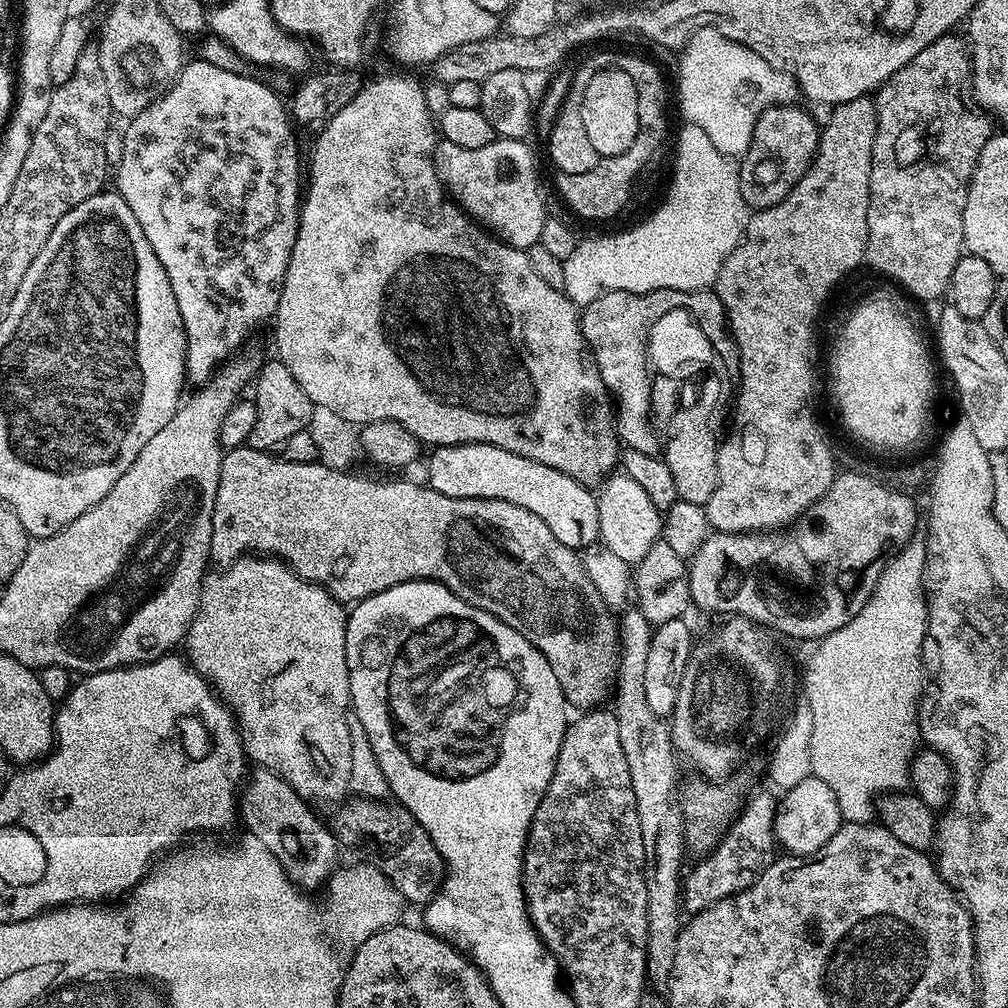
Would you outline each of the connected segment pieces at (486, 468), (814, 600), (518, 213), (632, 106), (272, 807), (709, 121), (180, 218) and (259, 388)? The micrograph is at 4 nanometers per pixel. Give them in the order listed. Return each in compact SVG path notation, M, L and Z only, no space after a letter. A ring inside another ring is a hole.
M446 444L435 449L436 452L428 460L427 487L438 490L438 494L446 494L446 498L494 498L502 502L514 502L514 506L522 506L522 510L530 510L530 514L538 514L550 526L550 534L562 542L562 546L583 550L597 543L600 538L598 526L598 506L596 496L585 485L574 478L554 470L550 466L542 466L542 462L534 462L530 458L522 458L510 450L502 450L493 444Z
M841 471L833 480L830 490L826 490L824 497L809 506L803 516L787 530L769 530L766 532L709 531L706 542L702 542L700 549L687 561L692 604L695 607L705 608L708 612L728 612L724 614L742 616L746 620L751 620L761 629L773 628L774 631L781 632L784 636L793 636L796 640L819 642L825 636L834 634L834 630L846 626L846 622L850 622L850 618L854 618L854 614L858 614L858 610L862 610L862 606L866 606L866 602L874 594L878 578L884 572L884 565L888 563L893 554L899 552L901 548L905 548L917 535L916 502L913 497L906 493L887 488L886 485L879 485L878 482L872 481L869 477L863 477L862 474Z
M497 138L490 146L481 146L474 150L465 150L454 146L454 142L441 139L434 150L436 177L444 185L447 195L481 228L487 230L496 239L504 241L512 248L527 250L531 244L540 242L542 226L546 219L544 196L540 193L540 184L536 181L536 160L527 148L524 140L505 140Z
M614 68L596 73L585 88L582 122L586 126L586 138L590 138L590 146L594 146L597 157L617 156L630 150L638 134L638 90L634 90L629 75Z
M262 767L255 769L256 773L247 777L242 791L238 796L238 816L247 831L278 862L283 866L284 872L290 878L290 882L301 890L312 890L308 888L325 887L326 881L338 867L336 861L336 848L338 839L331 827L324 824L315 816L313 805L303 800L278 774Z
M710 27L693 32L687 46L681 49L678 68L678 100L687 124L705 131L714 148L723 156L743 157L752 145L754 128L766 109L774 105L791 104L797 101L800 91L796 80L784 69L776 69L748 47L726 38Z
M199 58L190 59L183 65L180 71L180 76L173 81L171 87L164 93L160 99L153 101L152 104L146 106L138 115L129 119L126 126L128 129L123 129L122 142L122 158L120 164L115 165L114 180L116 176L116 184L114 184L115 191L119 192L120 197L126 202L126 206L130 206L130 210L134 210L134 218L138 218L138 226L142 226L142 234L146 234L146 242L150 242L150 250L154 250L154 254L158 254L158 262L162 262L162 270L166 274L166 278L170 278L170 286L174 290L174 302L178 302L178 314L182 314L182 326L186 334L186 358L184 359L184 370L186 373L186 380L189 385L203 386L216 375L218 369L225 362L233 359L237 355L236 352L248 339L252 336L252 328L259 326L263 320L271 321L276 314L276 307L280 301L282 294L282 286L286 278L286 270L290 262L290 254L292 247L296 241L296 231L300 225L300 205L302 203L302 164L300 168L300 148L296 145L296 136L292 133L294 129L293 121L290 119L289 109L286 107L285 101L280 101L280 96L272 88L267 88L260 80L255 80L249 74L241 74L238 72L231 72L230 70L222 70L218 66L210 66L210 62Z
M271 358L259 365L254 381L254 399L258 410L258 422L254 422L254 434L250 434L248 444L260 452L272 452L279 449L290 438L290 434L298 434L309 427L314 413L314 405L306 390L298 386L294 374L286 370L279 358Z

